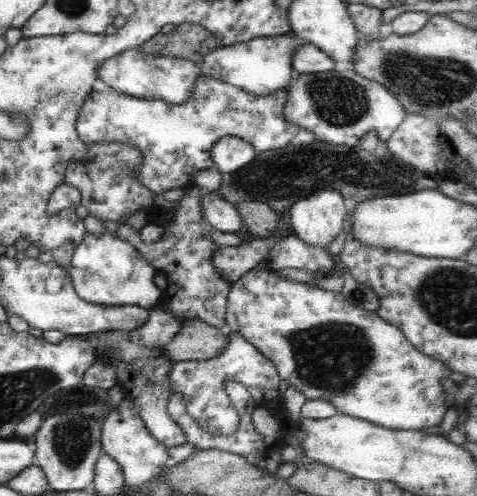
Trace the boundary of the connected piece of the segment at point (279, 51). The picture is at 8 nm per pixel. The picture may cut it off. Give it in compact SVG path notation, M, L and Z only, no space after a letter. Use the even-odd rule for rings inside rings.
M281 34L281 36L261 36L253 38L249 42L239 42L231 46L219 46L217 50L203 56L203 62L197 64L201 70L201 76L215 78L219 82L225 82L229 86L241 88L243 92L251 96L269 96L271 92L285 90L289 84L289 72L291 72L291 56L295 54L297 46L291 42L293 34Z

